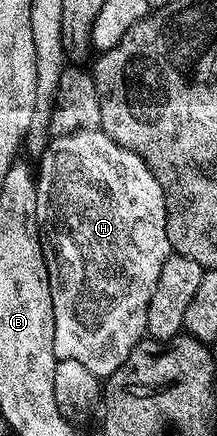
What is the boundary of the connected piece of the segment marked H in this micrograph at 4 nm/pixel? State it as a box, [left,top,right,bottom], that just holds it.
[35,130,172,378]

